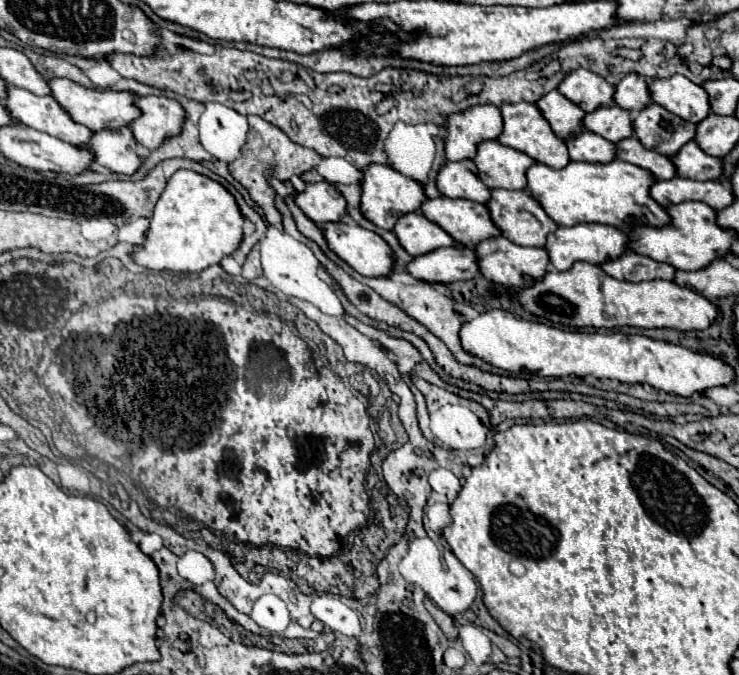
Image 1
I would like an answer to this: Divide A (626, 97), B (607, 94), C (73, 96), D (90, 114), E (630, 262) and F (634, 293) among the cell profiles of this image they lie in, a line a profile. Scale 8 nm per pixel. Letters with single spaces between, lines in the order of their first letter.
A
B
C D
E
F

